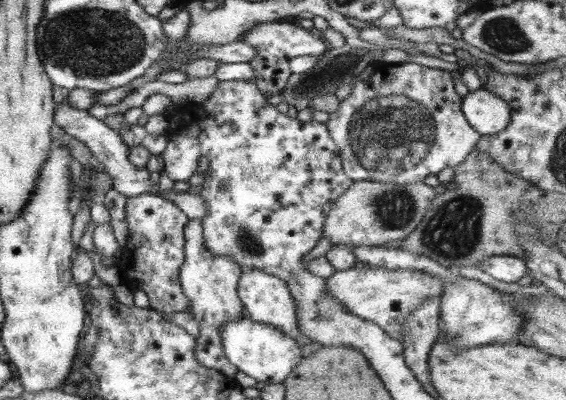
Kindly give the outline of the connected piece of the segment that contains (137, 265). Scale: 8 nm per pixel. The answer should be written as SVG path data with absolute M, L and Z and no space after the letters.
M147 193L127 197L125 220L128 226L127 243L116 265L121 283L132 292L141 289L147 293L149 308L163 316L175 312L188 313L188 298L183 293L179 271L184 263L184 232L192 224L190 218L173 201Z

